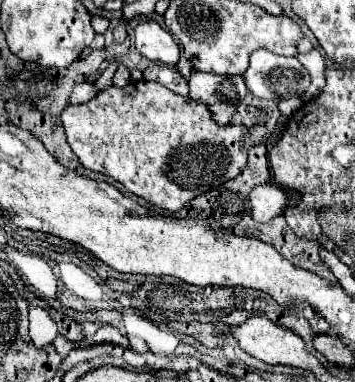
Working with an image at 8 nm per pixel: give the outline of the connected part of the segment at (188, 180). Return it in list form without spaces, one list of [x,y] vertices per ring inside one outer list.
[[[131,81],[127,87],[107,87],[87,105],[67,105],[61,113],[61,121],[67,143],[83,167],[113,177],[129,193],[143,197],[147,203],[169,213],[181,211],[197,195],[237,177],[247,165],[249,147],[259,143],[265,135],[263,123],[257,123],[253,129],[243,125],[219,127],[203,103],[183,99],[167,87],[151,81]]]

